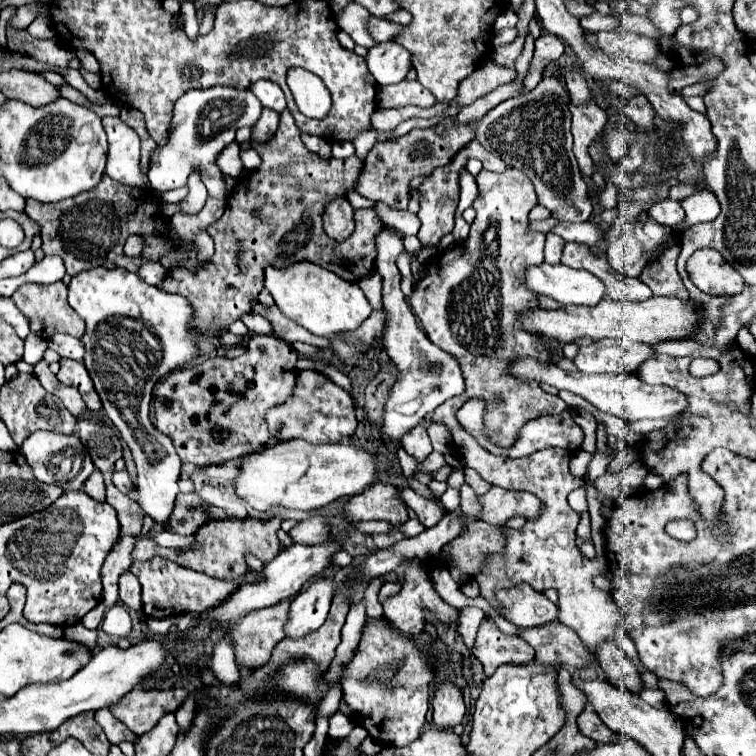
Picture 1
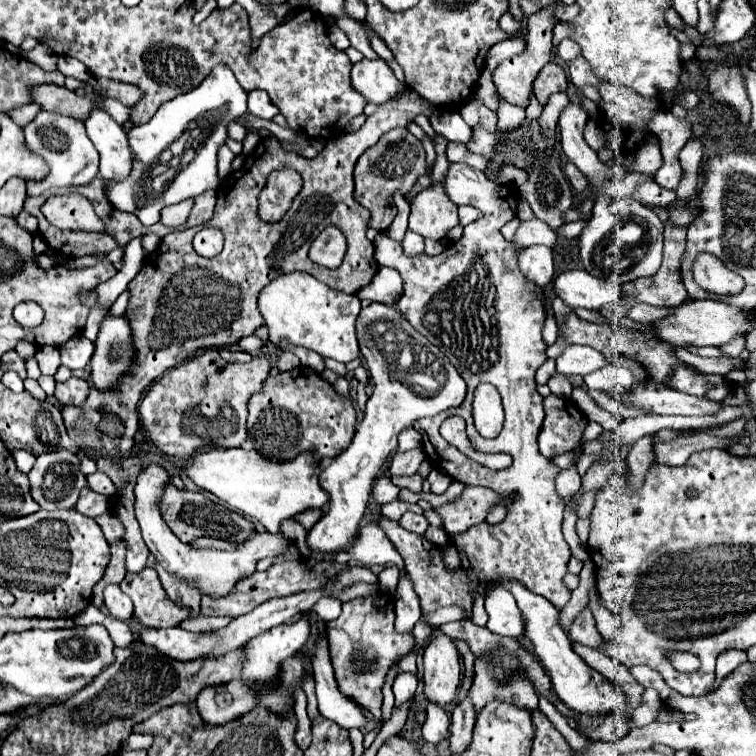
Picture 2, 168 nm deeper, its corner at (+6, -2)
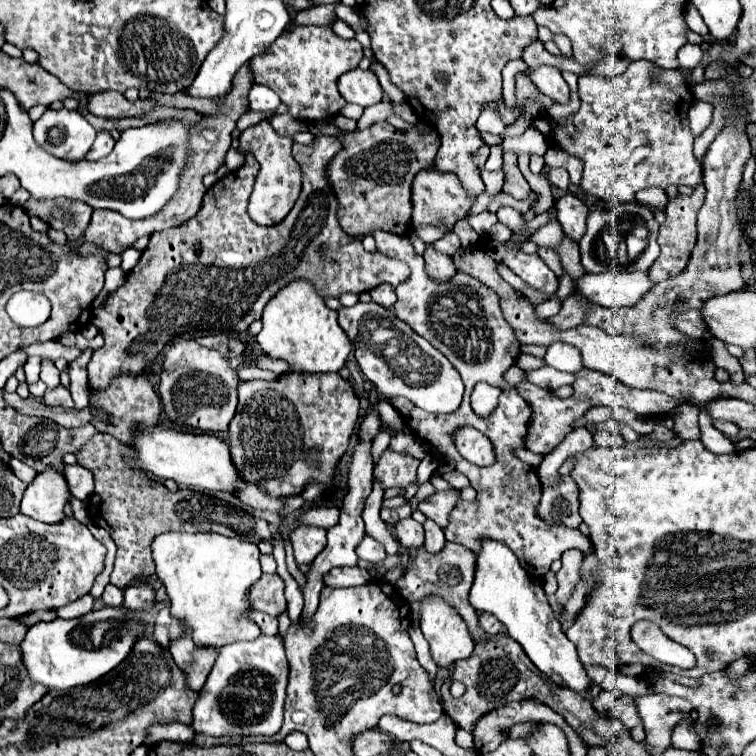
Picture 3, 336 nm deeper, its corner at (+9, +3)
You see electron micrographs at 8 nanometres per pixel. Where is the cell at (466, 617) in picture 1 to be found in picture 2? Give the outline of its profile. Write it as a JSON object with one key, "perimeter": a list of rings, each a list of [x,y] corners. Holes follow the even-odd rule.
{"perimeter":[[[467,691],[465,699],[457,703],[451,713],[451,737],[449,737],[451,753],[461,753],[469,745],[473,727],[475,727],[475,707]]]}

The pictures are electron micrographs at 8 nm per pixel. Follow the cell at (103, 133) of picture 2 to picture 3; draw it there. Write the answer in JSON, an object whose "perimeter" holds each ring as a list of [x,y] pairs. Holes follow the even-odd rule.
{"perimeter":[[[102,130],[102,132],[98,132],[94,146],[88,150],[86,160],[100,160],[100,158],[108,156],[112,152],[112,148],[114,148],[114,140],[112,140],[110,132],[104,132]]]}

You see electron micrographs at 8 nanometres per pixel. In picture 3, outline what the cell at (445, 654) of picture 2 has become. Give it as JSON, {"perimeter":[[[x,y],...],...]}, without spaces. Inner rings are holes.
{"perimeter":[[[428,596],[428,600],[422,602],[412,602],[410,604],[416,614],[420,614],[420,628],[424,638],[430,644],[432,658],[438,666],[452,666],[456,660],[464,660],[472,654],[474,650],[474,638],[468,632],[468,626],[460,618],[460,614],[442,598],[442,596]]]}

